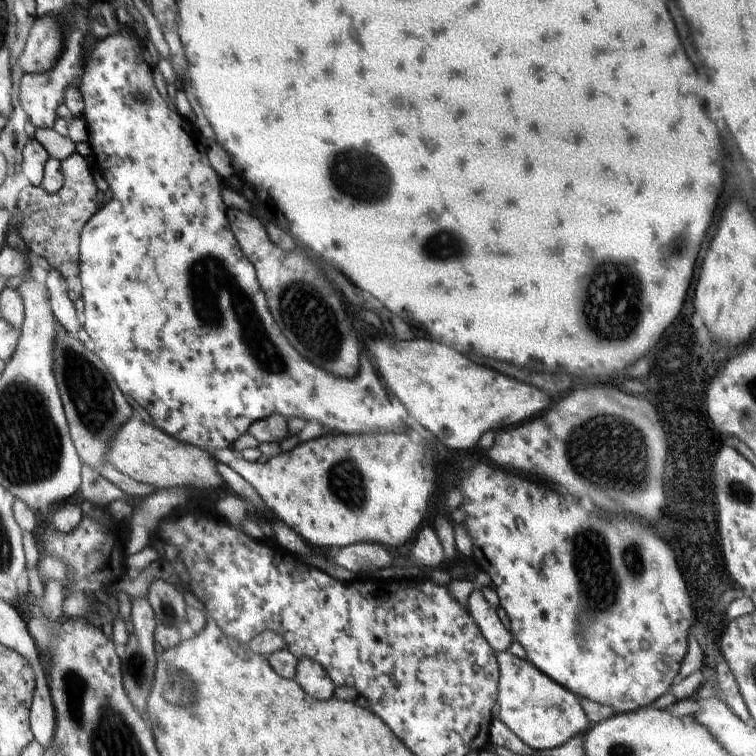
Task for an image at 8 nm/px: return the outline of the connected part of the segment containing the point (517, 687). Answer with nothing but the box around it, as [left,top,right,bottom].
[495,651,591,752]

